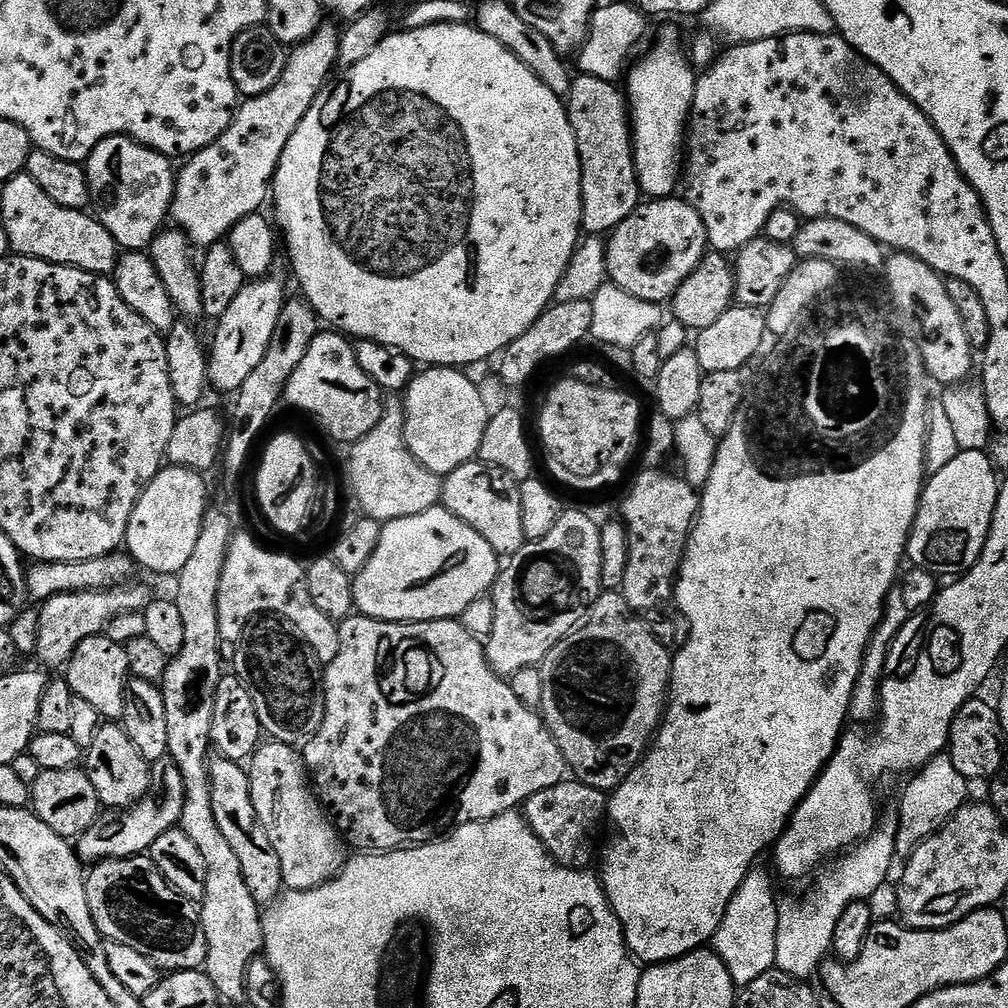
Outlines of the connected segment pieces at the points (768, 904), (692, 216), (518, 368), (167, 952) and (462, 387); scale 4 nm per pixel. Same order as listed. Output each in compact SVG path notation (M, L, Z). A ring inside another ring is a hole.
M753 866L746 878L742 878L742 886L738 886L734 898L730 898L714 937L714 951L722 958L726 970L730 970L730 978L738 986L754 982L754 978L762 978L762 974L776 968L780 906L778 895L772 889L773 873L760 867Z
M669 198L667 200L649 199L641 202L633 212L624 219L617 228L611 232L607 239L608 250L608 279L611 283L618 285L626 294L634 294L634 298L642 298L651 304L663 305L671 301L672 295L694 274L694 270L702 263L708 255L708 235L706 226L694 210L694 206L688 203L687 199Z
M591 300L582 302L553 303L538 318L522 338L518 338L509 348L505 348L499 357L500 380L508 388L520 388L532 380L532 375L543 364L556 360L567 354L571 348L576 348L585 339L589 339L594 322L594 306Z
M147 855L127 856L121 860L101 860L96 868L87 873L88 897L90 898L90 914L94 914L94 922L100 935L105 940L122 942L122 946L130 946L138 950L138 954L146 954L154 966L165 973L195 972L203 969L206 958L206 930L202 930L199 907L187 896L183 896L154 866Z
M428 366L417 371L403 393L404 402L404 437L410 454L426 470L438 477L446 477L458 466L477 459L482 446L482 434L490 419L490 407L484 401L480 388L467 376L467 371L456 366Z

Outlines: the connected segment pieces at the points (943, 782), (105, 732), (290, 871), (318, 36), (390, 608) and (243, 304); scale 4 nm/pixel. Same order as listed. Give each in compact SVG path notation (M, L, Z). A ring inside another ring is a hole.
M946 754L936 756L926 767L913 775L911 780L912 782L905 788L900 805L898 805L900 822L896 831L896 852L902 858L911 856L921 842L928 840L937 830L941 829L970 798L968 796L970 782L964 775L959 774L954 767L953 760Z
M101 723L94 742L86 750L86 764L87 760L88 777L90 782L94 782L94 790L105 809L135 808L137 802L145 799L153 787L154 772L152 776L151 770L148 769L151 768L149 760L142 758L138 746L134 746L134 742L119 723Z
M264 742L252 753L251 764L252 768L247 769L247 774L254 810L258 810L258 822L262 822L266 834L270 834L270 843L274 845L274 851L278 853L284 888L294 892L305 892L333 880L343 870L346 863L346 855L344 856L346 841L336 829L331 816L325 812L319 798L316 797L303 755L293 745Z
M328 22L321 23L320 29L309 40L295 45L288 52L288 61L284 67L282 78L266 90L266 94L245 99L236 109L236 117L230 122L226 134L218 138L210 146L202 151L195 152L193 156L183 161L184 169L179 169L176 178L176 193L172 199L170 220L179 231L183 232L193 245L207 250L214 244L219 244L227 237L238 222L242 222L248 216L255 216L260 208L270 200L272 181L276 178L276 167L280 165L282 154L286 150L286 142L298 130L298 122L306 118L306 110L314 106L320 92L325 91L329 83L328 75L332 67L337 67L340 58L340 32L334 25Z
M437 506L426 510L422 514L414 514L410 518L389 520L381 527L378 550L374 550L370 562L366 562L366 566L354 577L352 582L354 602L356 603L355 611L359 615L369 616L375 620L392 620L395 624L417 624L427 620L454 620L461 616L466 610L466 606L470 606L470 602L474 602L479 596L487 596L491 593L496 578L500 575L501 571L501 557L497 556L496 551L490 546L490 542L486 542L486 538L482 538L482 534L478 534L478 530L466 526L466 522L462 522L457 516L450 514L447 508Z
M276 274L245 283L238 298L230 302L226 314L215 325L216 337L210 340L208 383L213 389L229 394L239 392L242 382L246 382L247 376L266 358L266 350L270 350L270 338L274 338L274 326L278 326L285 299L284 284Z

